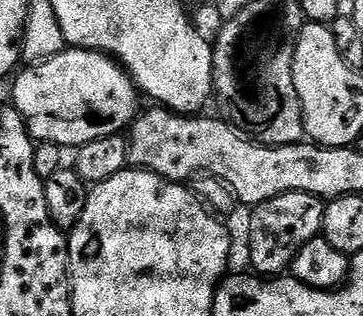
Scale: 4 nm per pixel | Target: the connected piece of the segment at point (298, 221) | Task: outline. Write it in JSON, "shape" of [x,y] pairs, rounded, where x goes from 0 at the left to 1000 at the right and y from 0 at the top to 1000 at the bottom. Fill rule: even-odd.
{"shape":[[[782,611],[758,617],[725,642],[694,652],[686,687],[686,826],[697,835],[694,861],[730,883],[771,877],[804,842],[813,807],[857,756],[884,737],[884,709],[895,690],[898,639],[854,611]]]}

